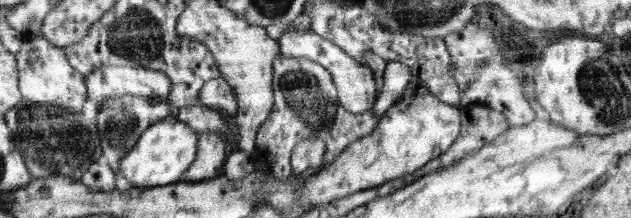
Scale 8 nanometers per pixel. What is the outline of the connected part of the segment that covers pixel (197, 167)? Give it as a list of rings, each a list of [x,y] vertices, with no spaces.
[[[204,133],[200,135],[199,150],[196,161],[189,167],[185,182],[204,182],[221,175],[224,163],[231,151],[224,139],[218,133]]]

